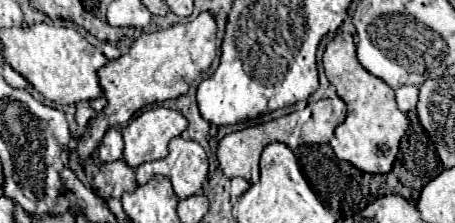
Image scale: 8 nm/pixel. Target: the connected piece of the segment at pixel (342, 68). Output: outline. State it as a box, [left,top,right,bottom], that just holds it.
[322,32,410,174]

